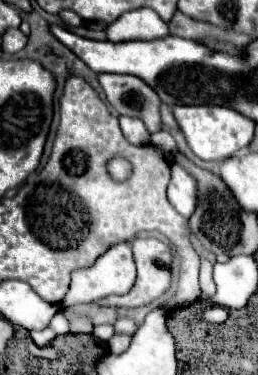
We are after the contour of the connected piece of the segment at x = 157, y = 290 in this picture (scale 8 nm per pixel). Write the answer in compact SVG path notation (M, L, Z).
M137 238L133 240L133 256L137 264L137 282L133 290L125 296L105 296L99 300L101 306L145 306L169 290L173 280L173 272L169 268L173 254L167 244L157 238Z

